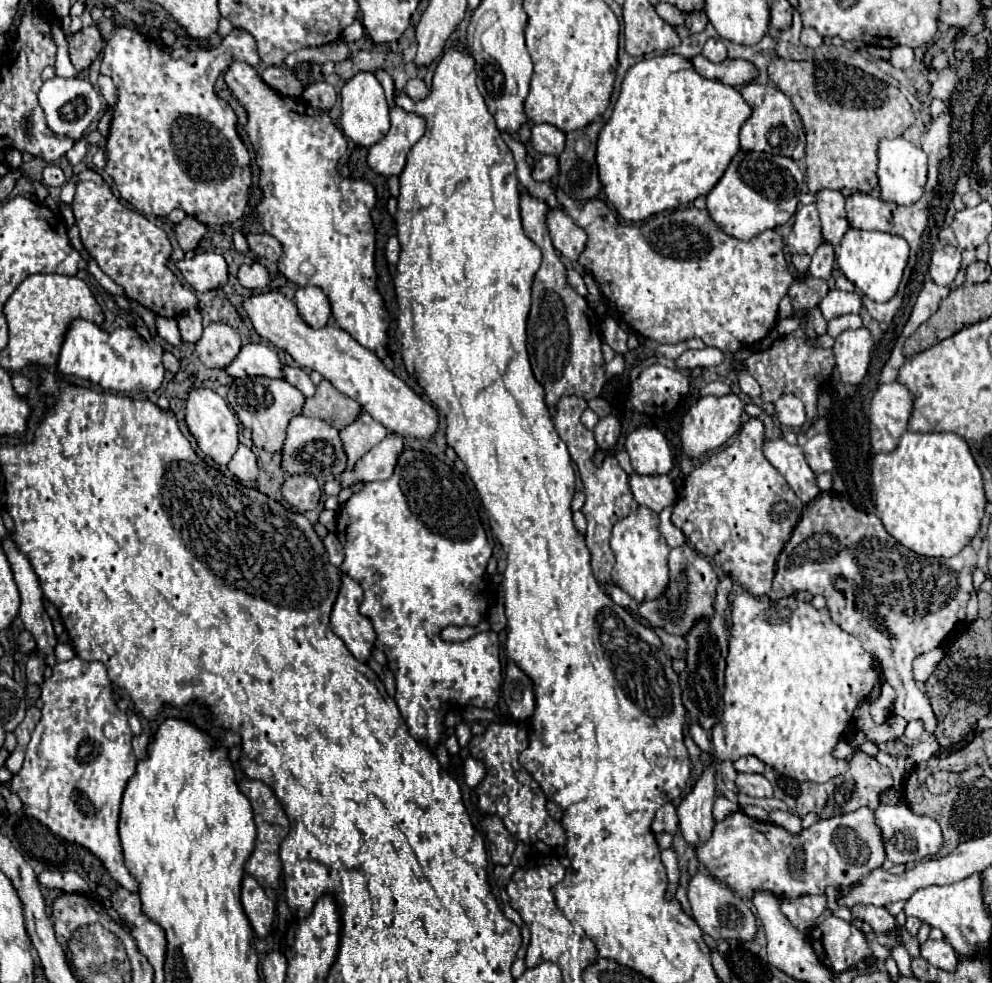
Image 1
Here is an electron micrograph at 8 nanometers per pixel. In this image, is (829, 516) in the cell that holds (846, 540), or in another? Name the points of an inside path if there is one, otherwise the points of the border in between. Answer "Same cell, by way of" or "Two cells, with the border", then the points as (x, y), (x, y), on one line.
Same cell, by way of (845, 541)

